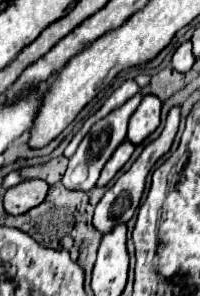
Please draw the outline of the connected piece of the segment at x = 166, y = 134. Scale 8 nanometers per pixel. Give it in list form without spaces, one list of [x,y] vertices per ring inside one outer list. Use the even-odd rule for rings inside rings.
[[[171,108],[169,116],[167,116],[167,124],[161,132],[161,136],[157,140],[153,140],[151,144],[145,146],[145,150],[141,152],[141,156],[133,162],[133,166],[105,192],[105,196],[101,198],[101,202],[97,204],[95,208],[95,216],[93,216],[93,226],[101,232],[101,234],[107,234],[111,232],[117,224],[127,224],[131,220],[131,216],[135,214],[139,202],[141,202],[141,196],[143,196],[143,190],[145,190],[145,178],[149,174],[149,170],[155,166],[155,162],[165,156],[173,144],[173,138],[177,134],[177,128],[179,128],[179,108]]]

